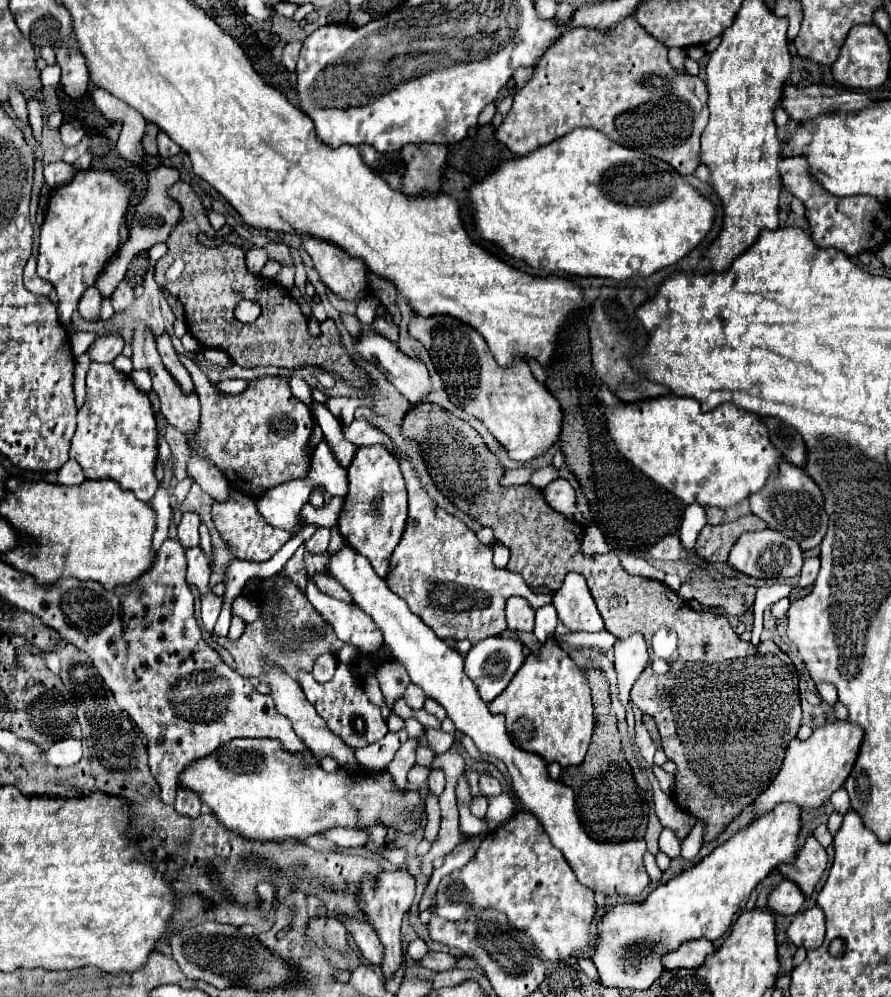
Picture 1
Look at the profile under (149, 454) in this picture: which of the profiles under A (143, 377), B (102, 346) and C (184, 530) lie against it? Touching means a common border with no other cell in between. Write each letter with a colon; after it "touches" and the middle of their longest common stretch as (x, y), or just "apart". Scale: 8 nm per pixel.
A: touches (136, 386)
B: touches (102, 362)
C: apart

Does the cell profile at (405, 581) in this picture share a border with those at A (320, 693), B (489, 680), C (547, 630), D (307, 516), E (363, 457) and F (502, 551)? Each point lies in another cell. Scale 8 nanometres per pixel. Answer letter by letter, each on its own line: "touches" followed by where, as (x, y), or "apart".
A: apart
B: touches (485, 638)
C: touches (543, 606)
D: apart
E: touches (407, 515)
F: touches (493, 561)

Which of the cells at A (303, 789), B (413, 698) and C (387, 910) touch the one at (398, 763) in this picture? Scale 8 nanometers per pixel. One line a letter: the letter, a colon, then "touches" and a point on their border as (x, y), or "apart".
A: touches (392, 782)
B: apart
C: apart

